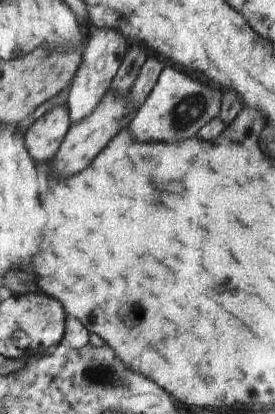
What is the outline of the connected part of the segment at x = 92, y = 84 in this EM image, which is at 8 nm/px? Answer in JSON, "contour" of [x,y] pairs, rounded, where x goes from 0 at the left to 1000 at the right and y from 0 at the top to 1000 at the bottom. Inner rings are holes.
{"contour":[[[375,68],[335,70],[302,111],[298,145],[262,191],[236,249],[247,258],[251,287],[262,302],[324,278],[353,258],[382,225],[396,220],[411,184],[425,176],[473,106],[415,70]]]}

